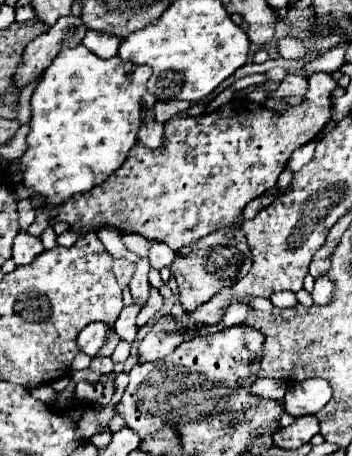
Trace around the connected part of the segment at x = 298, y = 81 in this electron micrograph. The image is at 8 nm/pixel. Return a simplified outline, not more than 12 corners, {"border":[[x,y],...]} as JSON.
{"border":[[288,74],[274,92],[278,98],[302,96],[306,76]]}

